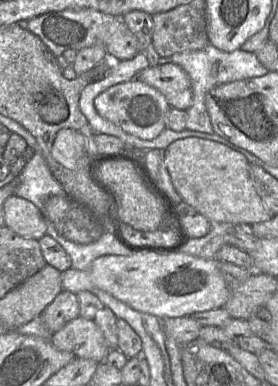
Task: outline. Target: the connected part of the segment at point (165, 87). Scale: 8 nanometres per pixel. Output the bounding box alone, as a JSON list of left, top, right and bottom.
[134,62,192,111]

